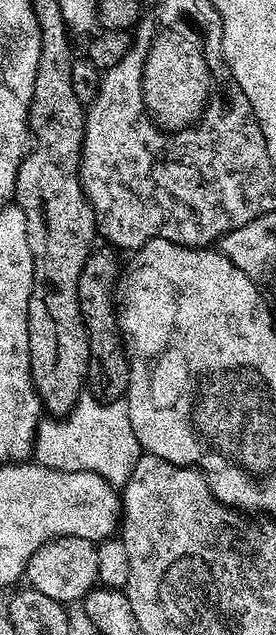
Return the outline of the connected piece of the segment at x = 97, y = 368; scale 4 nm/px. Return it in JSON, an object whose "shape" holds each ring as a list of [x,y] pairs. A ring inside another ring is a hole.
{"shape":[[[110,245],[96,246],[91,256],[85,261],[81,269],[81,278],[77,281],[77,301],[81,305],[81,317],[87,330],[89,341],[89,365],[87,366],[87,383],[90,394],[100,401],[119,401],[126,396],[127,386],[131,380],[131,370],[127,360],[127,349],[123,345],[123,336],[119,333],[117,318],[117,304],[113,298],[113,288],[121,274],[121,259],[117,256],[116,248]]]}

